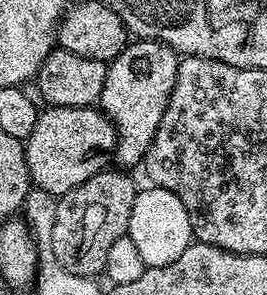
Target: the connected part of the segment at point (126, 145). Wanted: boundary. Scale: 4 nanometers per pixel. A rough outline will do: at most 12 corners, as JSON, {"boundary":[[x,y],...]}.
{"boundary":[[135,39],[107,64],[98,106],[113,159],[146,160],[180,56]]}

